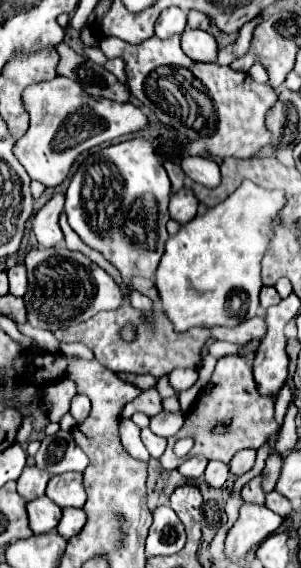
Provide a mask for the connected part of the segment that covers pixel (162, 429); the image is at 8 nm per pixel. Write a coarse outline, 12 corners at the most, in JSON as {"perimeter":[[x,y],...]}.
{"perimeter":[[159,412],[149,428],[171,438],[185,422],[183,412]]}

